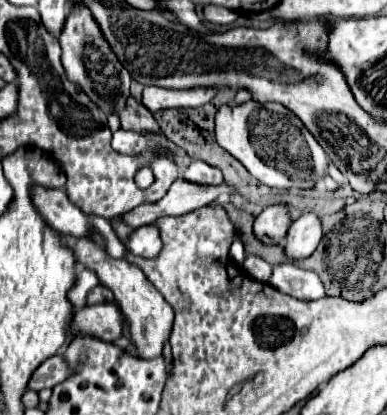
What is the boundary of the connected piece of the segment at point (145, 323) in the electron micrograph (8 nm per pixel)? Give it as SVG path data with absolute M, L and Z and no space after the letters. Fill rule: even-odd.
M66 237L66 241L68 241L70 249L74 251L76 261L94 269L98 279L102 281L102 285L112 289L112 293L116 295L116 303L120 305L122 313L126 315L126 321L128 321L128 327L130 327L130 343L136 345L138 355L144 357L144 359L160 357L164 345L170 339L170 329L174 325L174 311L166 303L162 293L158 293L158 289L154 289L154 285L146 279L146 275L136 265L126 263L122 259L106 257L106 253L102 249L98 249L96 245L92 245L86 239Z

